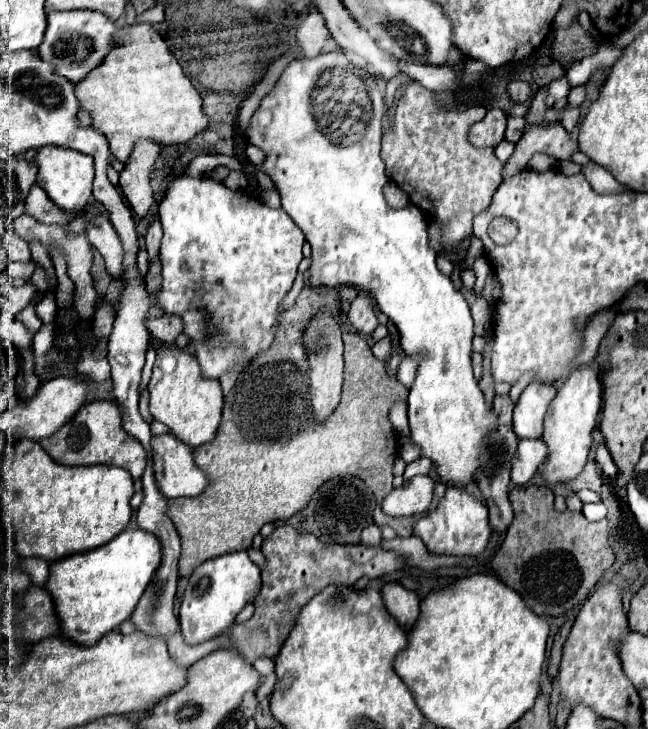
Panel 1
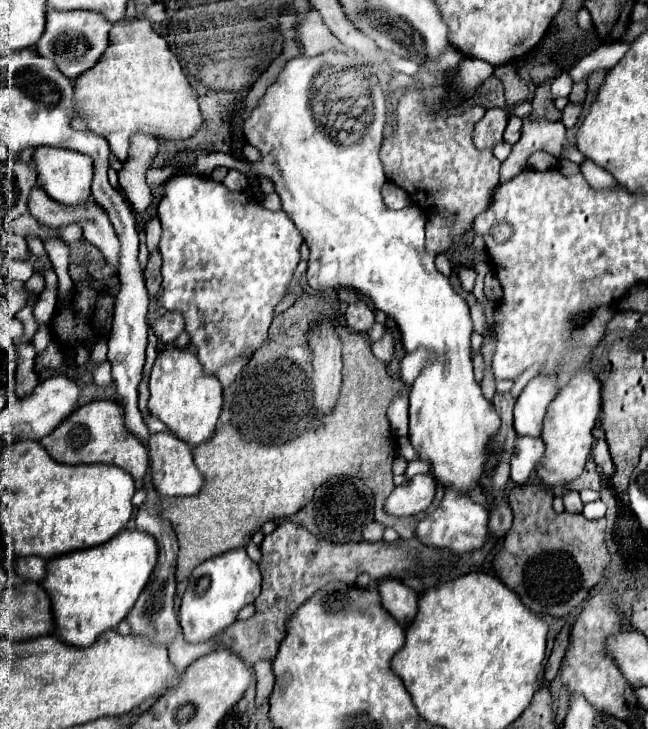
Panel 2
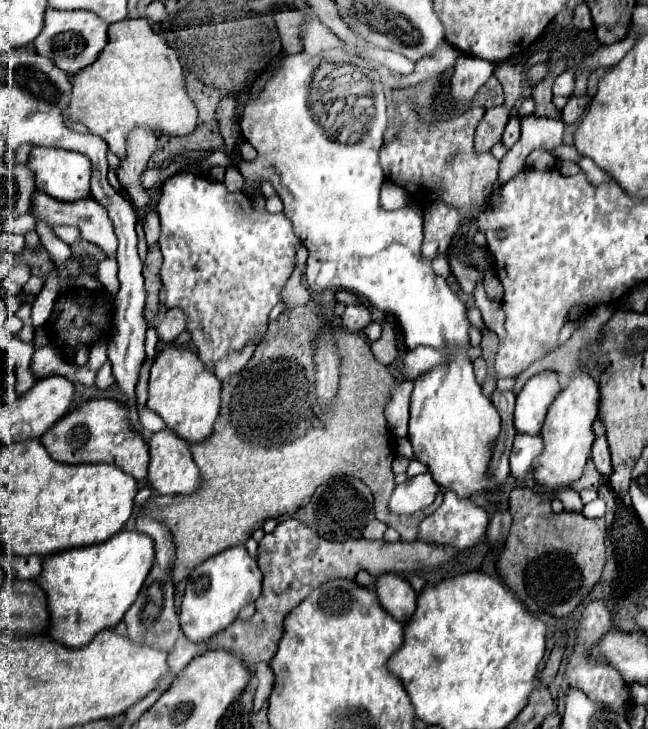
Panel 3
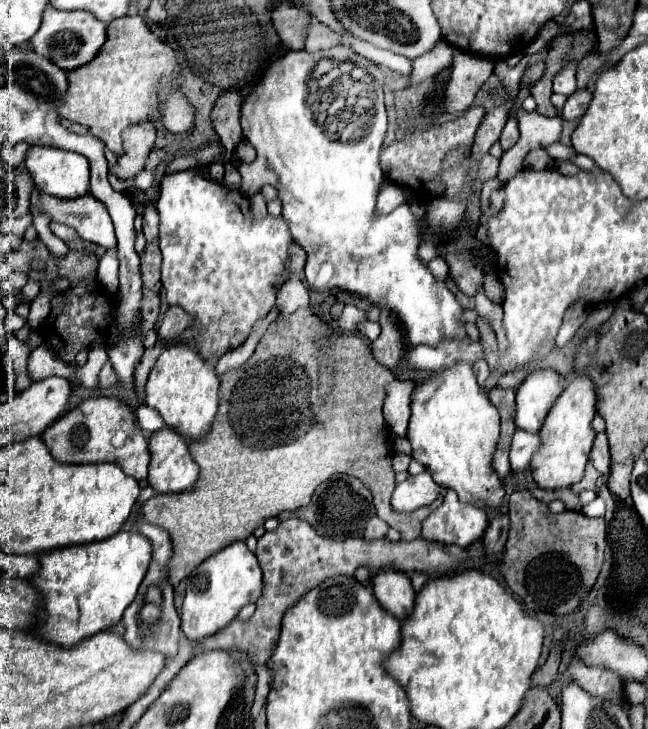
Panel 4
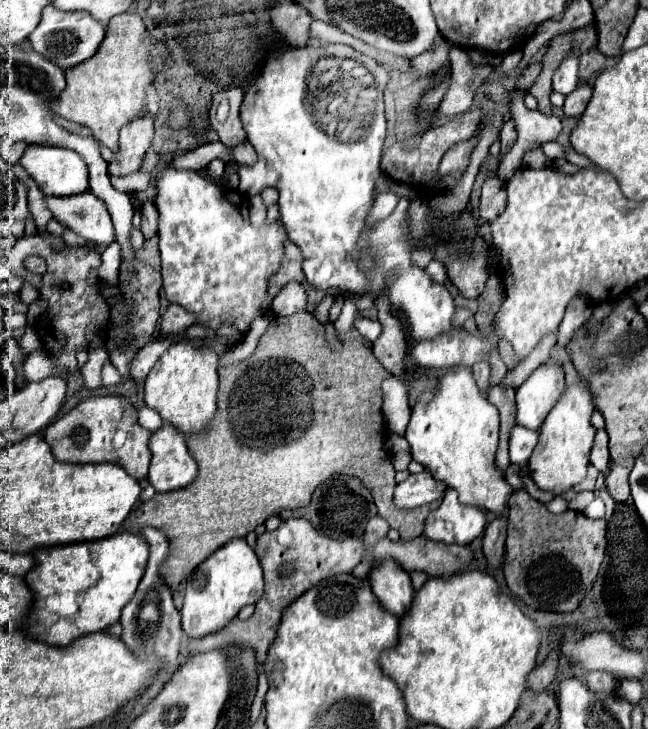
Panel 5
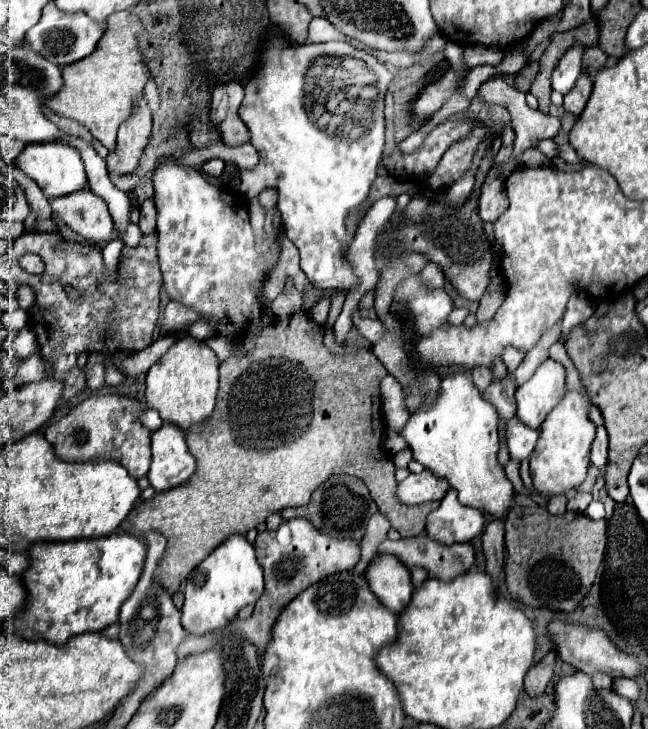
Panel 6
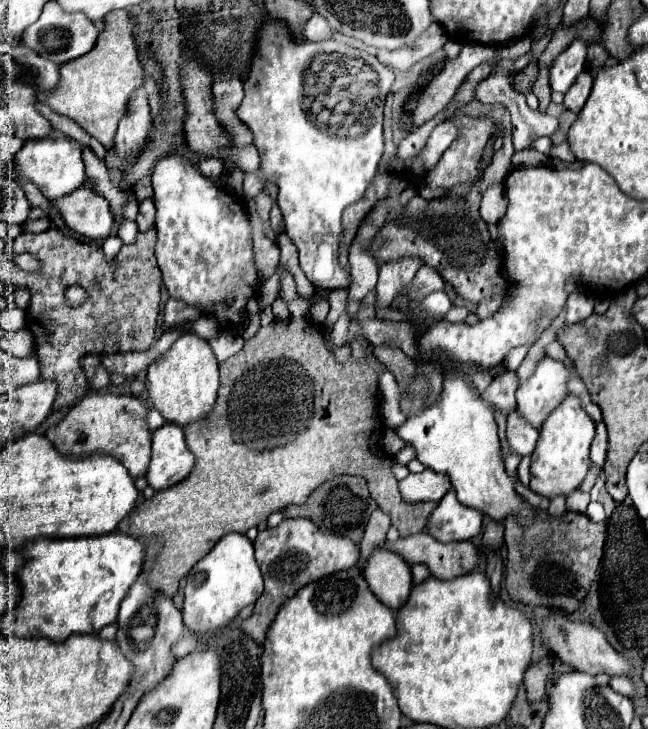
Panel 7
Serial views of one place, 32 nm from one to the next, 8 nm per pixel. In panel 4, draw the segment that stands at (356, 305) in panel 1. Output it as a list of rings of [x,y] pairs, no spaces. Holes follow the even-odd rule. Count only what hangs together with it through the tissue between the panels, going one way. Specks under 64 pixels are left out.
[[[346,304],[344,312],[342,312],[340,320],[338,320],[338,326],[340,326],[342,332],[346,332],[346,330],[358,330],[358,324],[362,324],[364,320],[368,320],[368,316],[366,316],[364,310],[356,308],[354,304]]]

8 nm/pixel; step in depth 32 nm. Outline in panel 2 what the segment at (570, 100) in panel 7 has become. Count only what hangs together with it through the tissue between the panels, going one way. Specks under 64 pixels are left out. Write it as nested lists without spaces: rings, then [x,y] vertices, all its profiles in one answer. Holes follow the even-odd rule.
[[[568,104],[568,106],[562,110],[562,124],[564,124],[566,128],[572,128],[572,126],[576,124],[580,112],[582,112],[582,104]]]

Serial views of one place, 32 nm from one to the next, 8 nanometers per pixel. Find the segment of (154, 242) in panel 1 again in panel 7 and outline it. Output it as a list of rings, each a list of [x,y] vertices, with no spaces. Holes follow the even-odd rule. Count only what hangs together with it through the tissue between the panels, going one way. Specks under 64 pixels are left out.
[[[146,198],[140,202],[140,210],[138,210],[138,230],[140,232],[146,232],[154,226],[154,214],[156,214],[156,208],[154,208],[154,200],[152,198]]]

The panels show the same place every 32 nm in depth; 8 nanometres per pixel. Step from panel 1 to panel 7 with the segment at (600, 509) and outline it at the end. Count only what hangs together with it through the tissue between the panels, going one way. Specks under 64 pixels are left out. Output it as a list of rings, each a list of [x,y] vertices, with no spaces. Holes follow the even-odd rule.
[[[590,502],[590,504],[588,504],[588,510],[586,510],[586,516],[588,516],[590,520],[594,520],[594,522],[604,522],[604,520],[606,520],[604,508],[602,508],[600,502]]]

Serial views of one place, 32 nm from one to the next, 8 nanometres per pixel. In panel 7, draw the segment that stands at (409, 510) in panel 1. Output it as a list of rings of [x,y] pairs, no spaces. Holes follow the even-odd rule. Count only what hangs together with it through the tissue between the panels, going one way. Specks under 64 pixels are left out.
[[[426,468],[420,474],[408,474],[400,482],[400,496],[408,504],[428,502],[428,500],[438,502],[450,488],[452,486],[450,486],[448,476],[436,474],[430,468]]]

